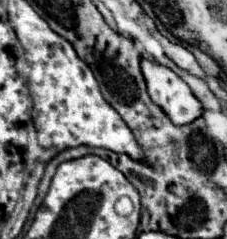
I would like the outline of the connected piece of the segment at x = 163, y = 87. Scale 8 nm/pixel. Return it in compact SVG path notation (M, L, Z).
M141 59L141 73L151 99L167 113L175 125L185 125L203 115L203 105L195 99L187 83L169 67Z

